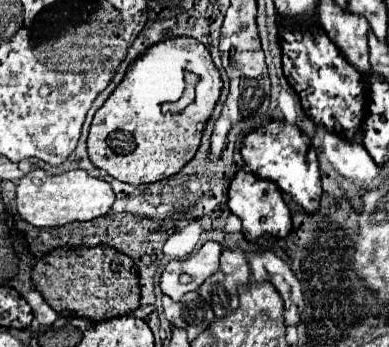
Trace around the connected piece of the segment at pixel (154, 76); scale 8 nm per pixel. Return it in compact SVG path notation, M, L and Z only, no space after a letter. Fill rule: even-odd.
M175 37L153 45L129 65L125 79L95 113L87 139L91 163L117 181L131 185L155 183L179 173L199 149L203 127L219 99L221 85L221 75L215 69L207 47L197 39ZM185 71L197 73L199 77L195 101L177 115L163 113L161 105L173 101L173 85L183 83Z

